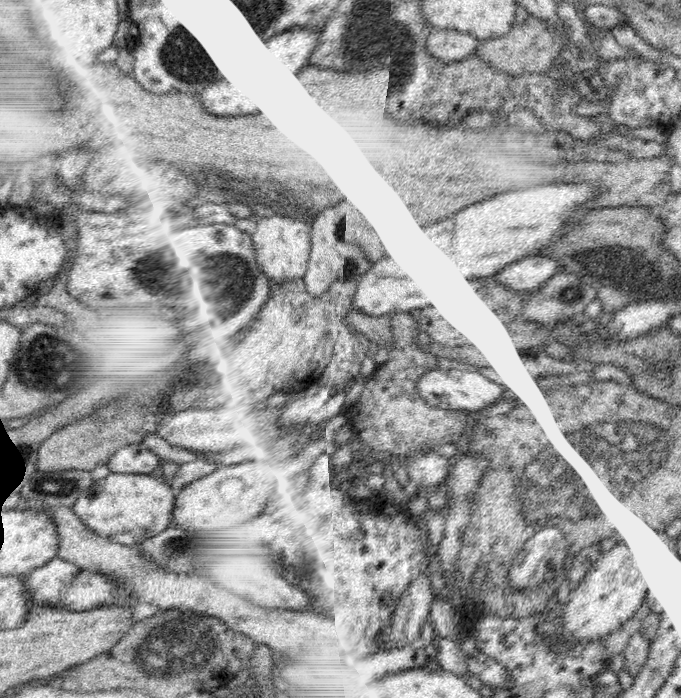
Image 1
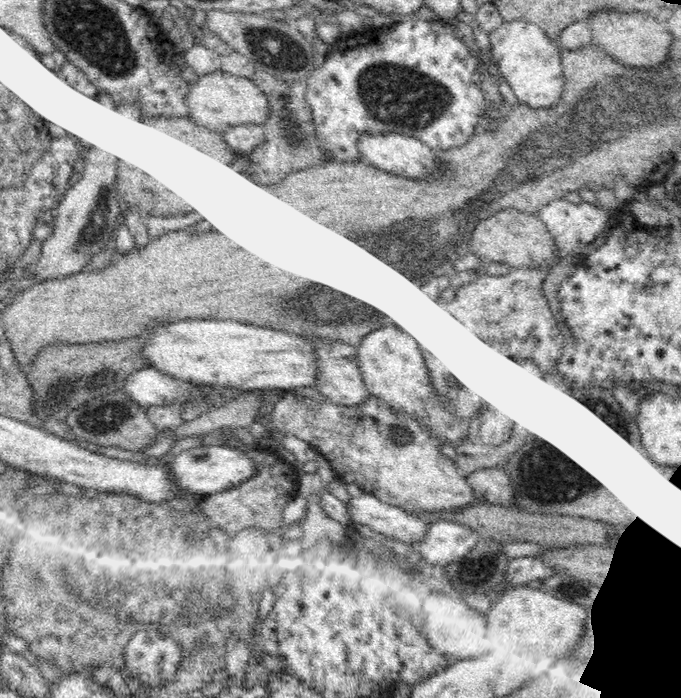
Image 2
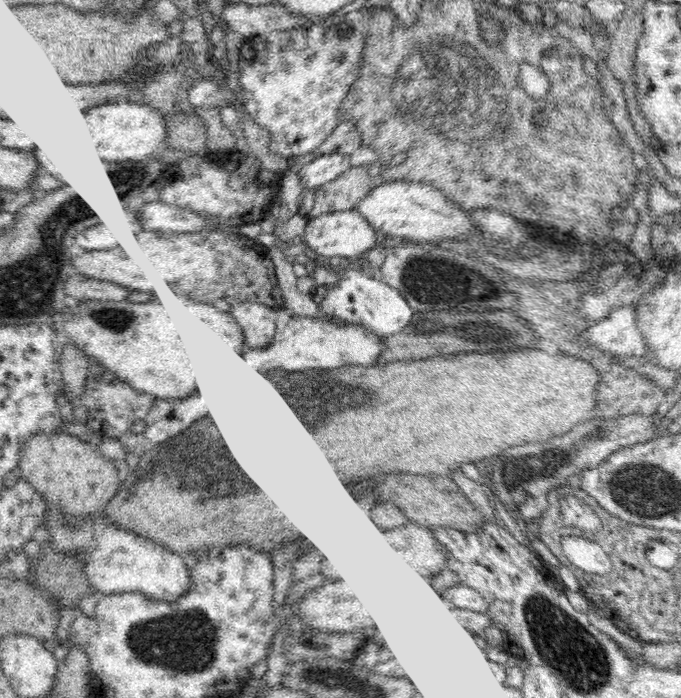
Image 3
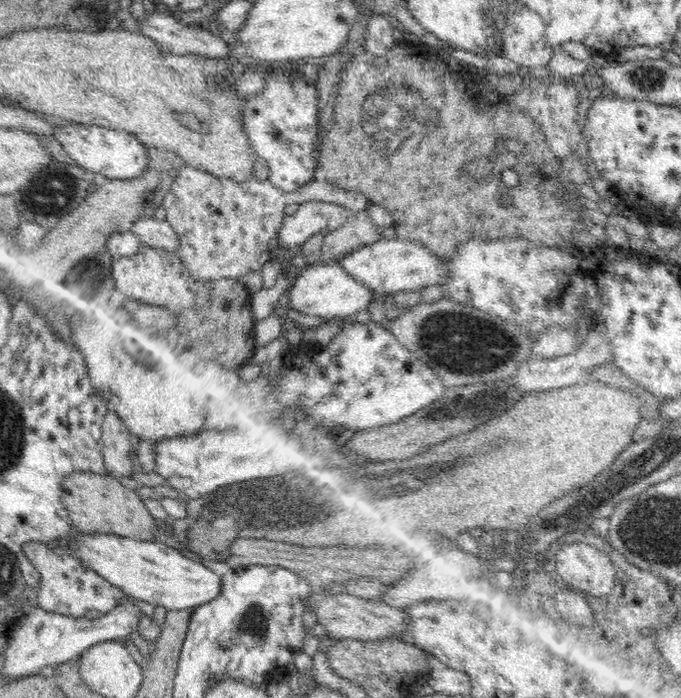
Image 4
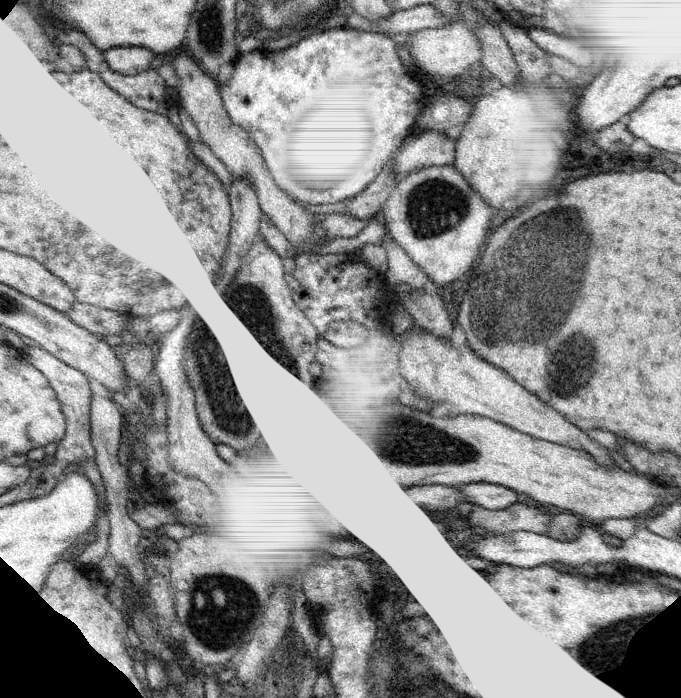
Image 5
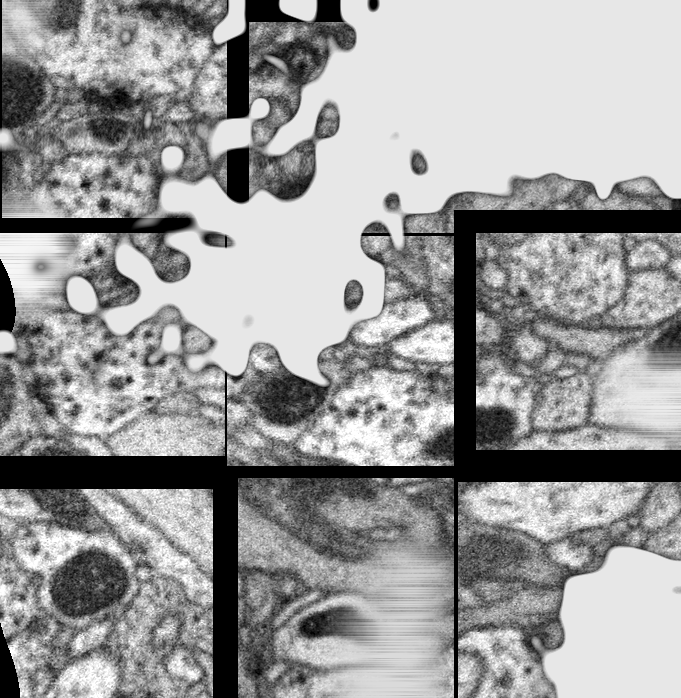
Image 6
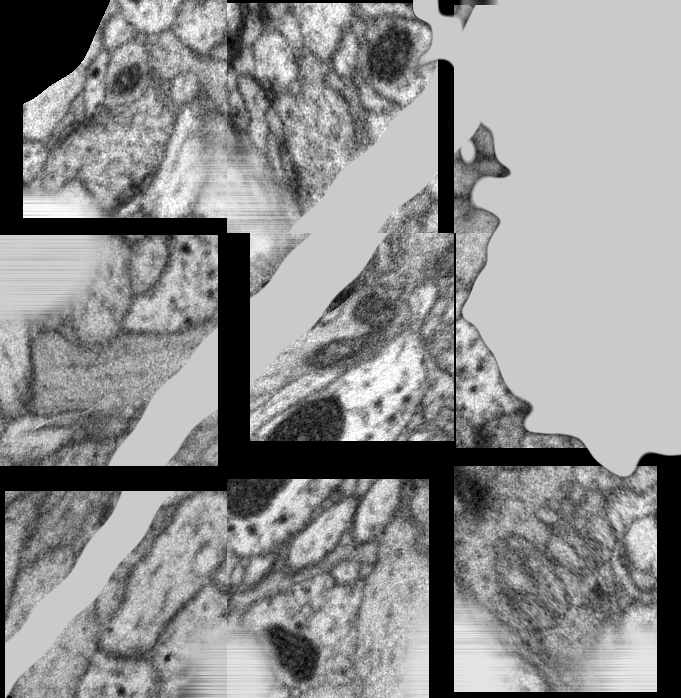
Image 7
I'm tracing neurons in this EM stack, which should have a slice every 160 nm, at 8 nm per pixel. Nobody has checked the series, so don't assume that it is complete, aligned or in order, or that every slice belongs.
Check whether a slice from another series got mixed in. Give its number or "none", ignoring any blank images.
5

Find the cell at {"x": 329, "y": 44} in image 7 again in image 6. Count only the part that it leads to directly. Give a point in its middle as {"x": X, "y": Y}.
{"x": 84, "y": 686}

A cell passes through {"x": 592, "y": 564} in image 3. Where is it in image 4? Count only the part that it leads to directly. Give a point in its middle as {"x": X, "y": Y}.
{"x": 574, "y": 606}

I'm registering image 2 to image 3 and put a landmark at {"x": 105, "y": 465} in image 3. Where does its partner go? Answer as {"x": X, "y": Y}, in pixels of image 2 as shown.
{"x": 495, "y": 255}

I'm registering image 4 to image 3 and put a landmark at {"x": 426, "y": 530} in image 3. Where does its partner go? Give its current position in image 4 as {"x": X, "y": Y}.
{"x": 425, "y": 609}

